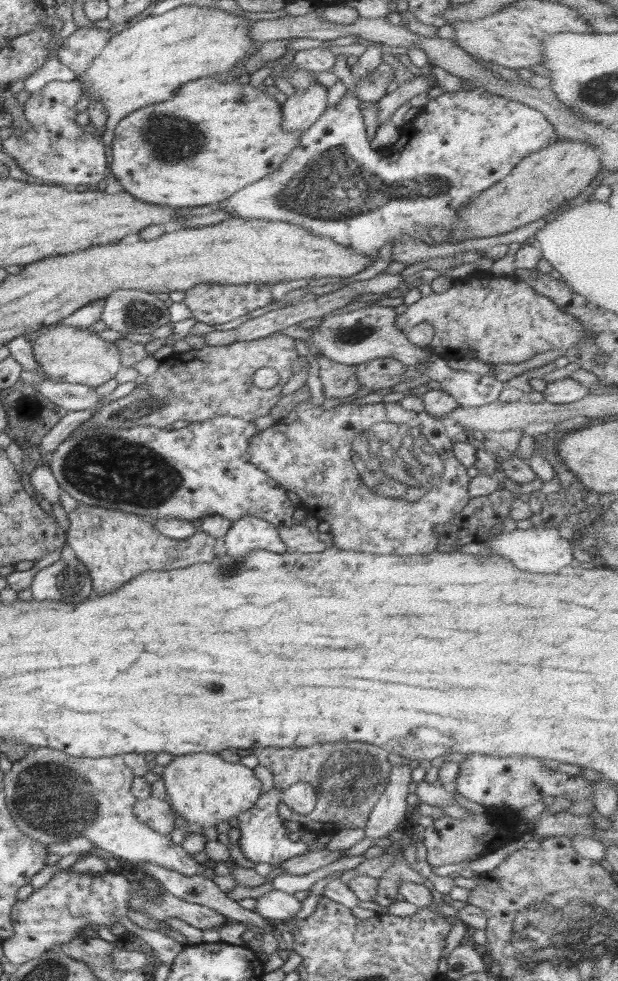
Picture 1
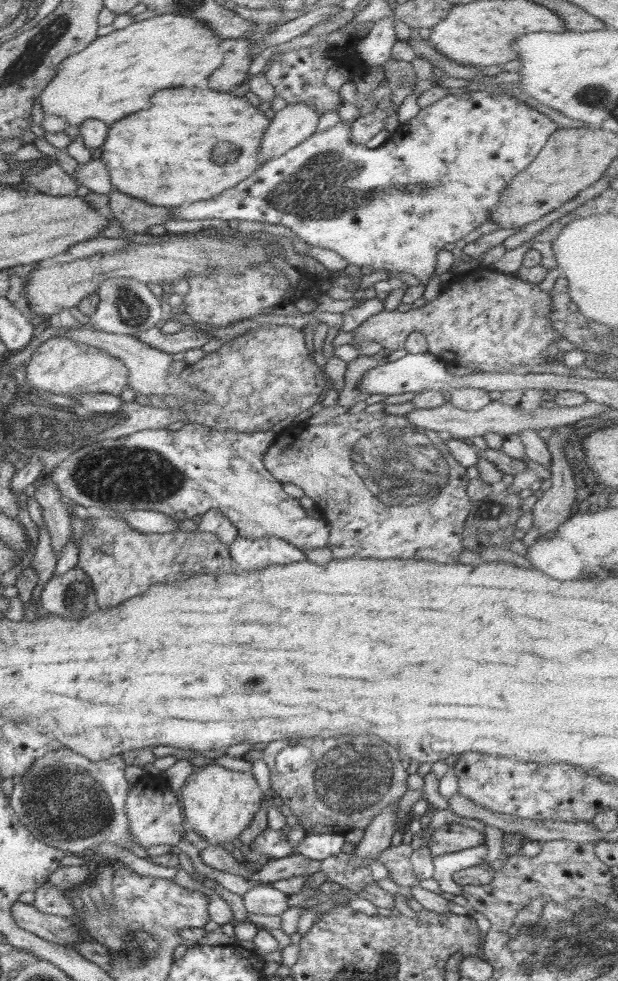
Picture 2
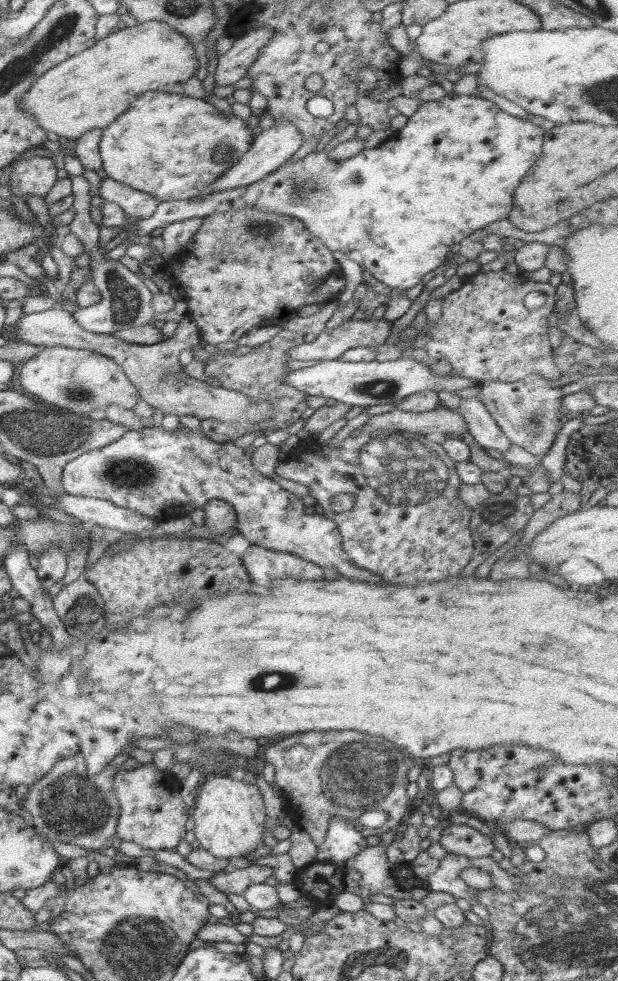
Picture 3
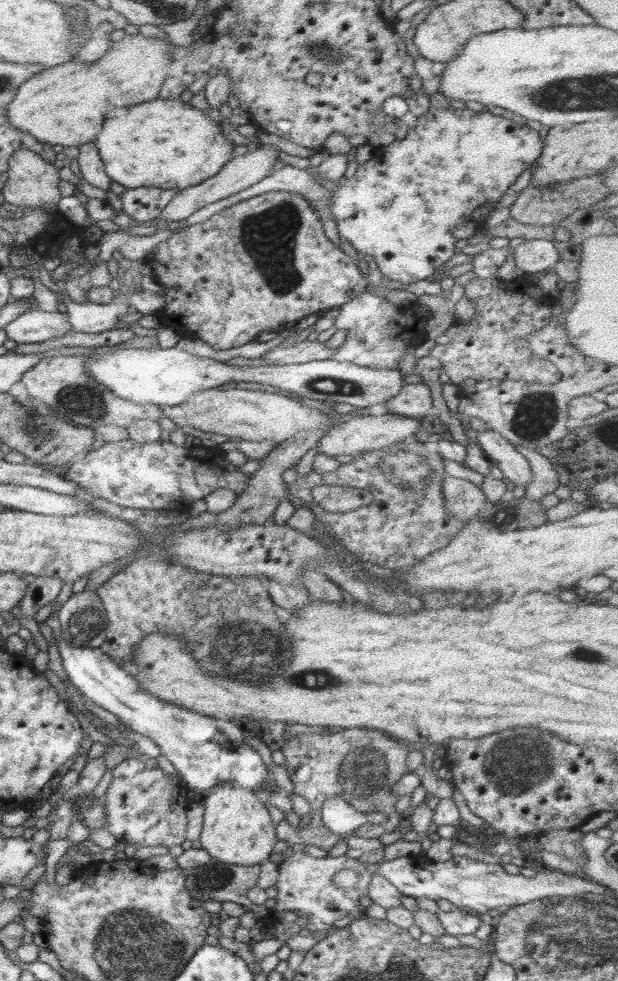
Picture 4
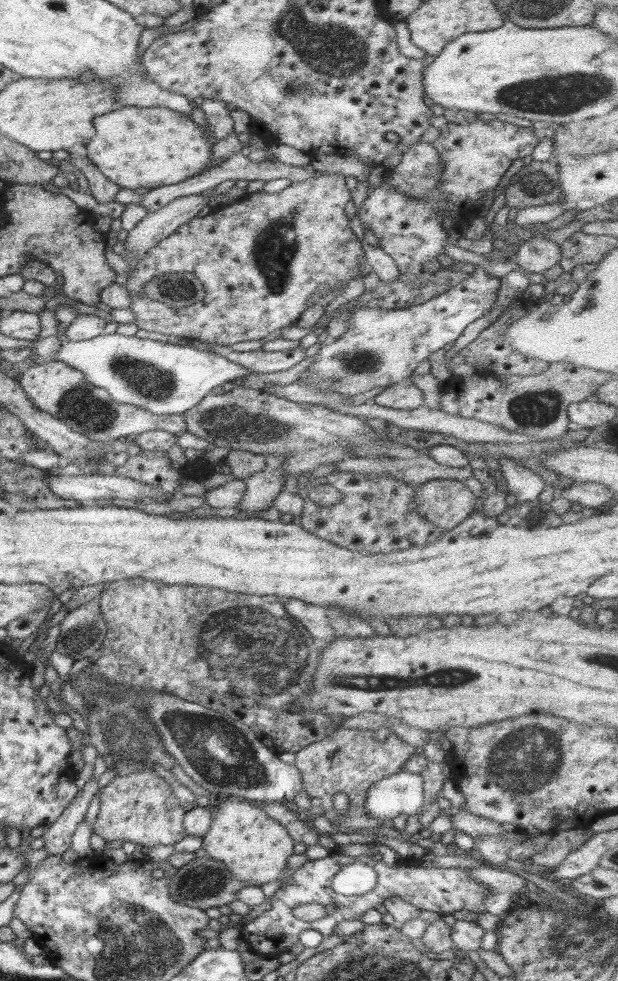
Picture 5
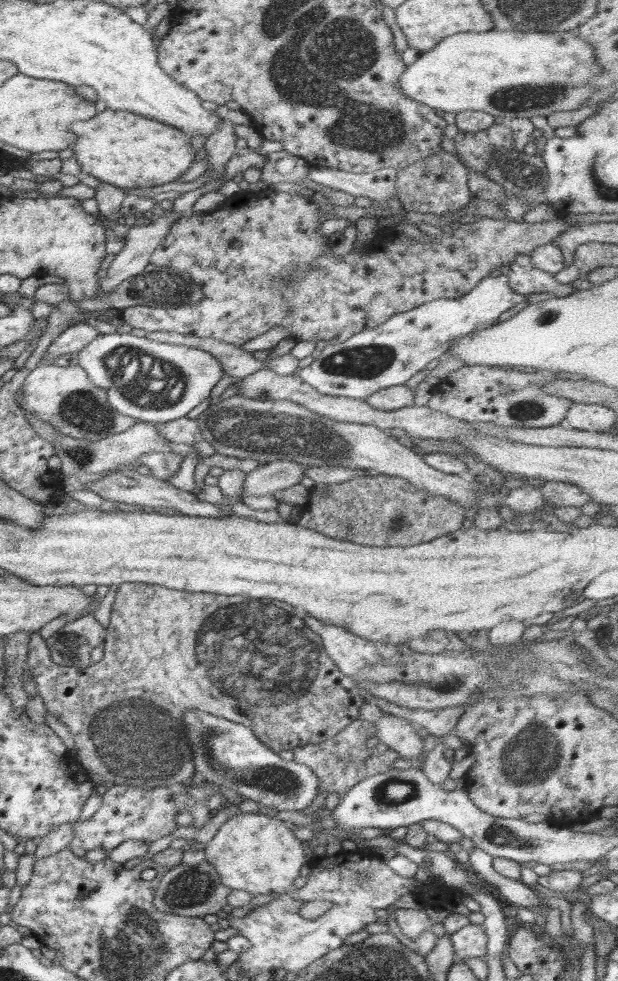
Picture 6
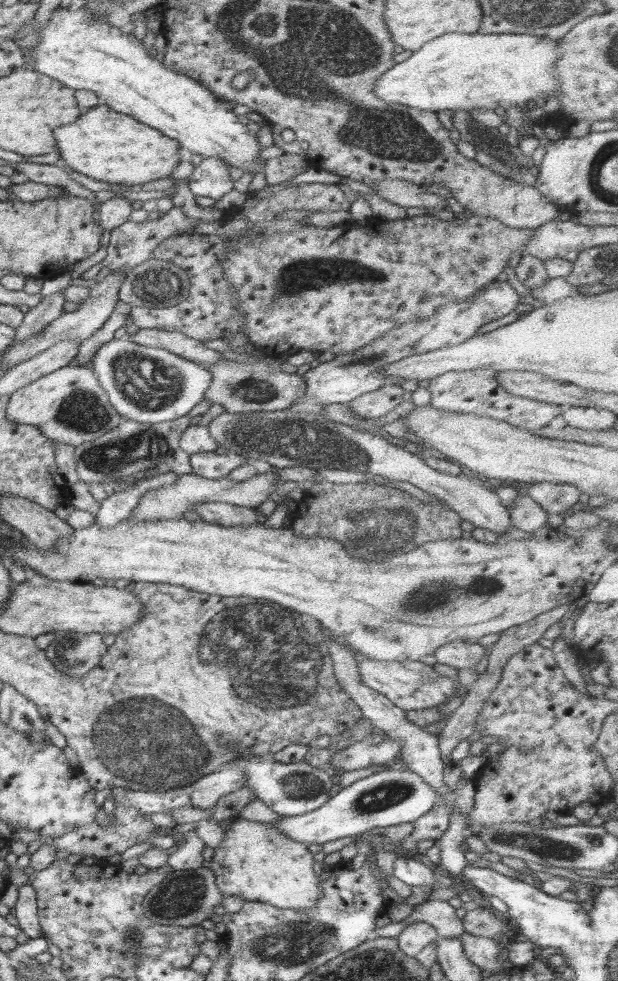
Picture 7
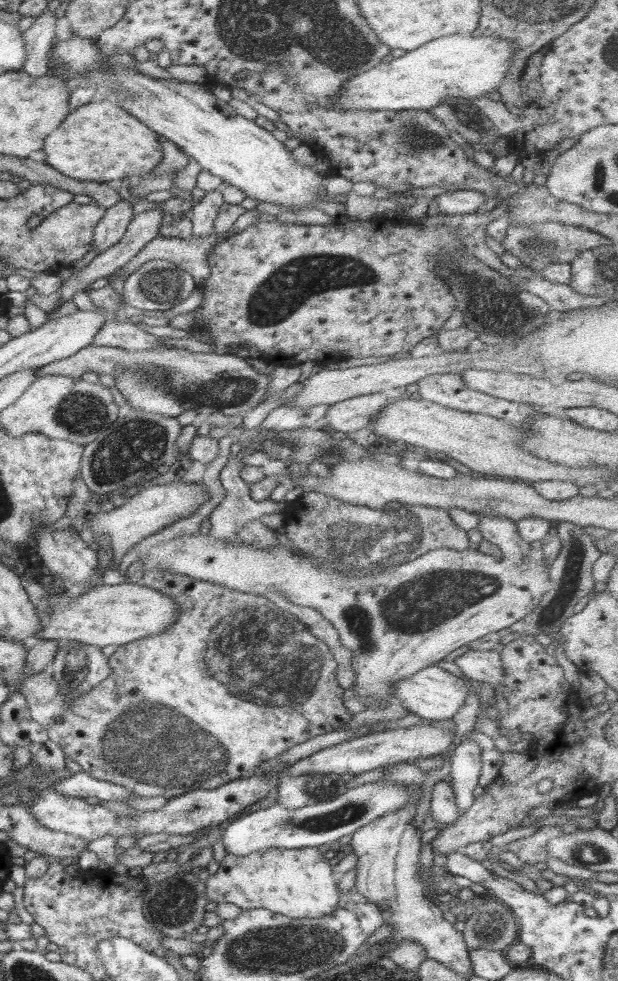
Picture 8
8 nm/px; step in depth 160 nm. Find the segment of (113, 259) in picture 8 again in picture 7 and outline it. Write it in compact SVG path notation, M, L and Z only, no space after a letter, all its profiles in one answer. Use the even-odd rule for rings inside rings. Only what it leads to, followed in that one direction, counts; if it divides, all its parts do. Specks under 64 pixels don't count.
M63 290L41 297L41 301L29 308L24 315L20 326L15 330L14 343L24 341L24 338L30 338L39 332L42 332L53 320L56 320L63 311L66 302Z

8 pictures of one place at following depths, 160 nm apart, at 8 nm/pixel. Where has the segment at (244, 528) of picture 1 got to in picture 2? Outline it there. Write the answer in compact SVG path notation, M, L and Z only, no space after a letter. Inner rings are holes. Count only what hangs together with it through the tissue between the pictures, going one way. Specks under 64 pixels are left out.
M240 534L230 543L230 557L236 562L238 570L258 572L268 566L306 562L308 558L296 546L280 538L240 538Z

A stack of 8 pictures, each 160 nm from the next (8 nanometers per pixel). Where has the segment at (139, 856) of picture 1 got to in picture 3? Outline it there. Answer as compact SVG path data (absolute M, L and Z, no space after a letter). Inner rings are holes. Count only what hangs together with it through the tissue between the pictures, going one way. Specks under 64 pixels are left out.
M78 752L56 762L29 787L20 806L30 812L30 824L45 838L100 850L107 845L107 839L116 834L120 805L114 790L114 777L119 769L110 764L99 773L89 775L85 758Z

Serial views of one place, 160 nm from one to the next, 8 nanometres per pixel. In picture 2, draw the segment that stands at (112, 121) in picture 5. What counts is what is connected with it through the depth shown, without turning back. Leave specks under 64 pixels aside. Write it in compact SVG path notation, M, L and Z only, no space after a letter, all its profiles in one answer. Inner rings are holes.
M172 88L157 91L150 102L152 106L148 110L140 110L112 124L101 147L103 155L100 159L108 171L111 183L119 192L153 206L174 208L185 203L215 198L252 176L265 163L261 159L260 145L270 125L271 116L248 104L244 96L202 88Z

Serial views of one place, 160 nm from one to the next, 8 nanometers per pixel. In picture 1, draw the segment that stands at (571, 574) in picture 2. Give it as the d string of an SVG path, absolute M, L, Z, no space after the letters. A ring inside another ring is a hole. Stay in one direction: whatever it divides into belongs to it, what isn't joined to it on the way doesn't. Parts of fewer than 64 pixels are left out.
M551 525L532 527L526 530L516 528L511 532L504 530L490 540L486 540L485 544L488 544L488 547L498 557L508 559L516 568L528 570L528 572L552 574L552 572L558 572L558 570L576 563L571 542L562 538L557 527Z

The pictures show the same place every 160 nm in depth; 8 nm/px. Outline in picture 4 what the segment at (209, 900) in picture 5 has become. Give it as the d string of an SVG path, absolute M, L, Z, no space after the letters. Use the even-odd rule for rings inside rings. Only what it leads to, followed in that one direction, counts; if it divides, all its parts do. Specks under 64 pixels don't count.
M213 859L210 864L187 869L185 872L185 885L188 892L198 900L217 900L218 902L237 902L245 908L251 910L258 919L273 915L271 909L263 904L254 904L247 896L247 890L250 890L260 876L260 865L238 866L224 865L222 861Z

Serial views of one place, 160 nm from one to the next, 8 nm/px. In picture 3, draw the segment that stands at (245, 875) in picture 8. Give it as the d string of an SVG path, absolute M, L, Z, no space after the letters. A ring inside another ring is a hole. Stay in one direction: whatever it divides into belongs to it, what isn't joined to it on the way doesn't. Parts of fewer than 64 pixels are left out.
M221 773L202 779L201 785L197 788L194 807L189 813L194 819L193 831L200 846L218 858L250 857L255 848L262 845L264 840L262 834L264 834L263 829L268 817L265 813L264 799L256 785L245 784L239 775Z

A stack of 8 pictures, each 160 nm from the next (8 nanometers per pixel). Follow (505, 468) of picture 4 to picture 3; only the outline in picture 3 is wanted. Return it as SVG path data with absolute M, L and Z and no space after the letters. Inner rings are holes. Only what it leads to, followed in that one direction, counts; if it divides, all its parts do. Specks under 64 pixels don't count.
M478 396L462 399L456 411L466 421L467 430L484 450L500 455L510 448L509 438L501 431Z

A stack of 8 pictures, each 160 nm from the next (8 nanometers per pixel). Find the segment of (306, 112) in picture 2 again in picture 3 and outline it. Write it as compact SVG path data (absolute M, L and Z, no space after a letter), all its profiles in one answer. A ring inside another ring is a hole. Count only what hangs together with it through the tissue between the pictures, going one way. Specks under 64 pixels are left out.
M276 122L268 130L256 131L248 152L243 154L239 161L233 164L223 176L211 182L202 195L198 195L198 197L190 200L202 200L202 198L208 198L208 196L212 196L216 192L224 192L223 190L230 190L258 182L261 178L271 175L280 165L286 163L301 147L302 143L302 134L292 126L292 122L286 122L286 124L284 122Z

